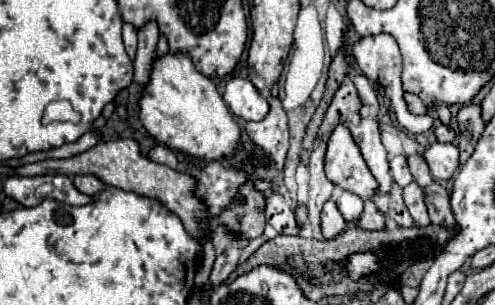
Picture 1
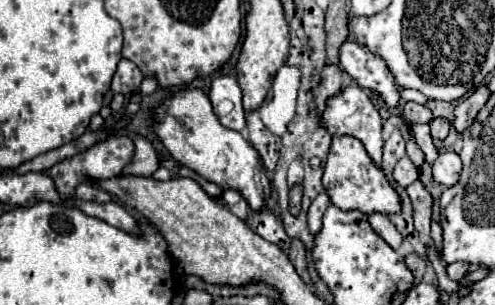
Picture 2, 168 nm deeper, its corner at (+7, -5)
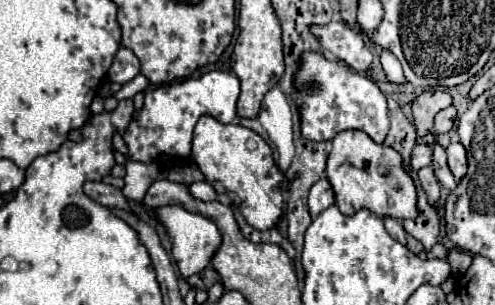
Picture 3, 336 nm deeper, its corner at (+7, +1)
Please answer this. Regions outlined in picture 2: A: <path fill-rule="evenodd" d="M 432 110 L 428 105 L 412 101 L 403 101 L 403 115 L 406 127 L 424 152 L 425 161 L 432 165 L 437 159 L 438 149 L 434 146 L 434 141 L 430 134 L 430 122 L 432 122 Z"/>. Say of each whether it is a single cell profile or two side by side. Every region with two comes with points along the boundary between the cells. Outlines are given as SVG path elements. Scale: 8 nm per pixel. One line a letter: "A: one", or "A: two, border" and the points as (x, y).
A: two, border (405, 119), (407, 118), (412, 122), (429, 123)

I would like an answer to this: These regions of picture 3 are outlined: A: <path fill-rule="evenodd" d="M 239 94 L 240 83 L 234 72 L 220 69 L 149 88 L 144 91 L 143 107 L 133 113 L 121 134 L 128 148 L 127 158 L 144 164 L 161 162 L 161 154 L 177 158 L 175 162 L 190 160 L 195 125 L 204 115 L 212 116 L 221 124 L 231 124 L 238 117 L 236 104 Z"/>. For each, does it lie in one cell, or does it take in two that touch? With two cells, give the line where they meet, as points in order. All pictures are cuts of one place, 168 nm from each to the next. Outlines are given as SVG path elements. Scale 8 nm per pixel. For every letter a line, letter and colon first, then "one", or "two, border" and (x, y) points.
A: one

